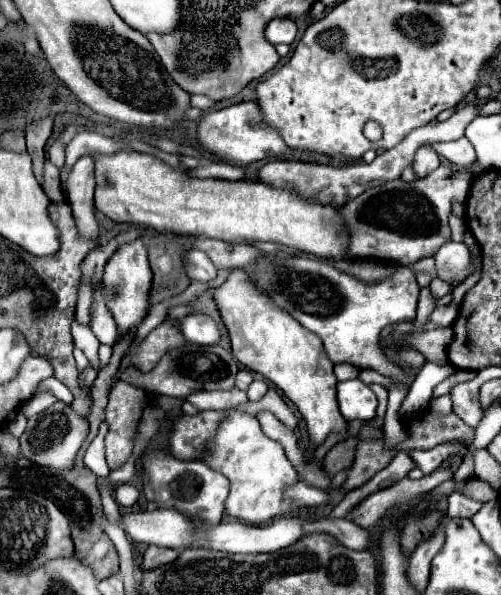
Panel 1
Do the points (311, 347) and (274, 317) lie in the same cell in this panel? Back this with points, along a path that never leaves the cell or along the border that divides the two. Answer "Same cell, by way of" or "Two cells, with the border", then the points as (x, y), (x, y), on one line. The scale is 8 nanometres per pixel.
Same cell, by way of (294, 352)

